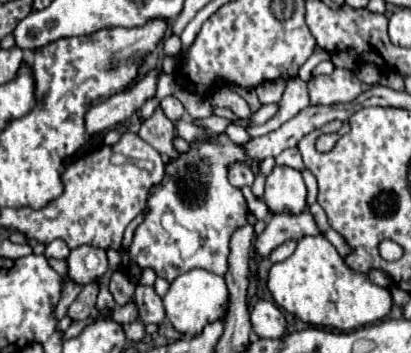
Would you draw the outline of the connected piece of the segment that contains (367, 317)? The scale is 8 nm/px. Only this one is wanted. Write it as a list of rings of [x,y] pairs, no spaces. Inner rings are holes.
[[[324,236],[300,238],[294,254],[272,266],[268,274],[268,288],[274,302],[286,312],[298,316],[302,322],[338,330],[354,330],[374,324],[382,320],[392,306],[390,292],[372,284],[366,274],[352,272]]]

